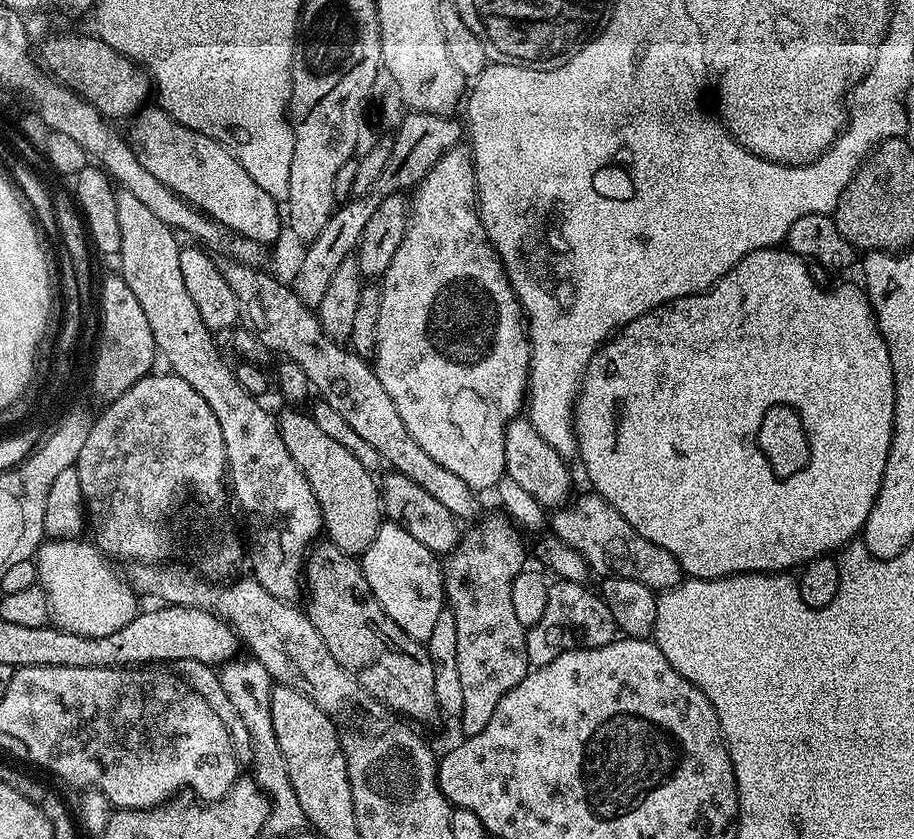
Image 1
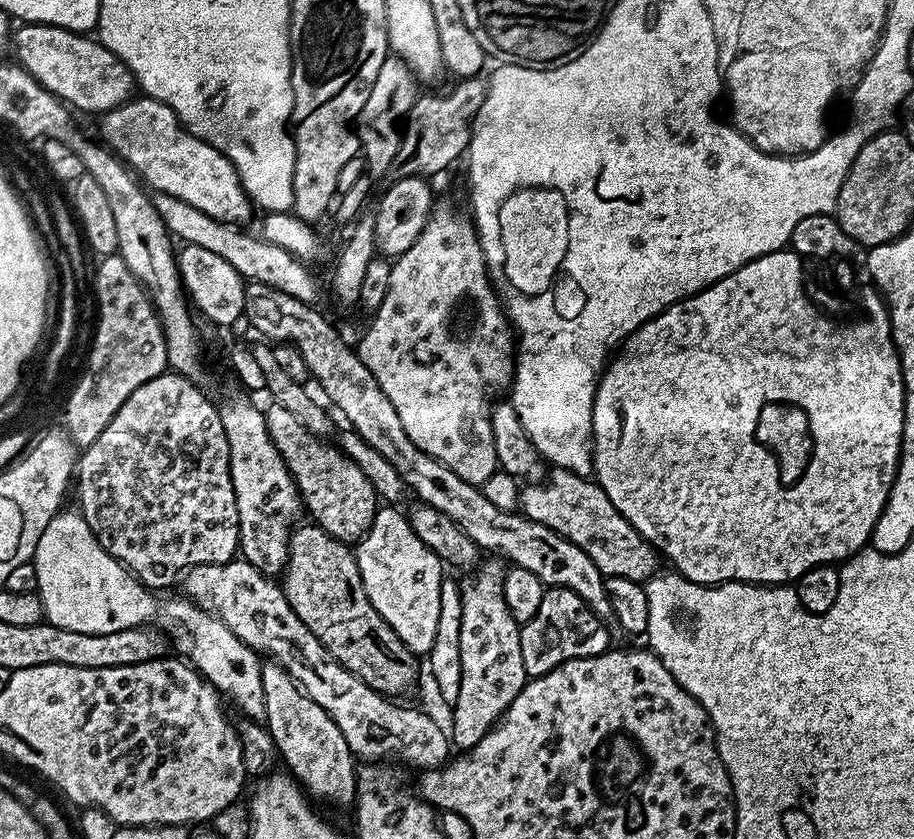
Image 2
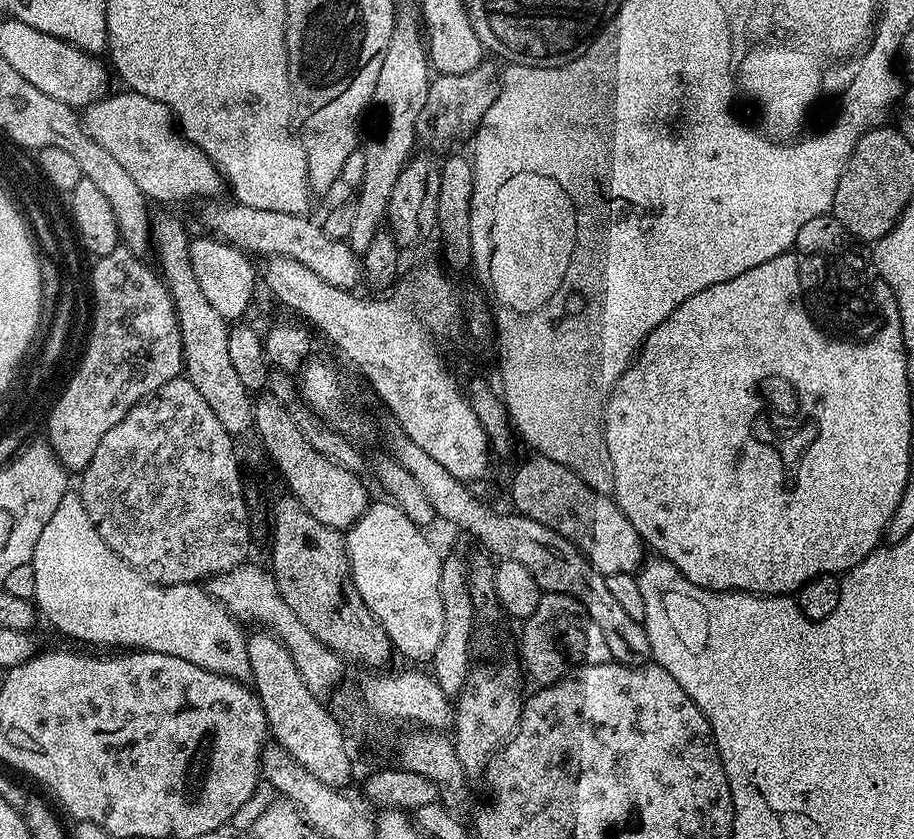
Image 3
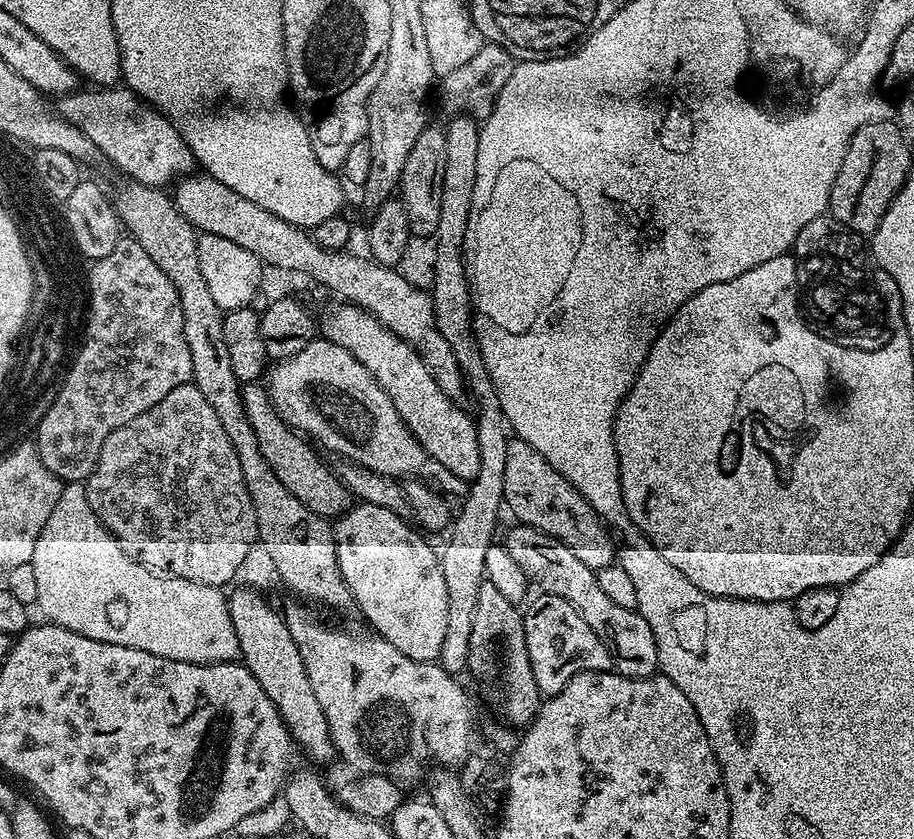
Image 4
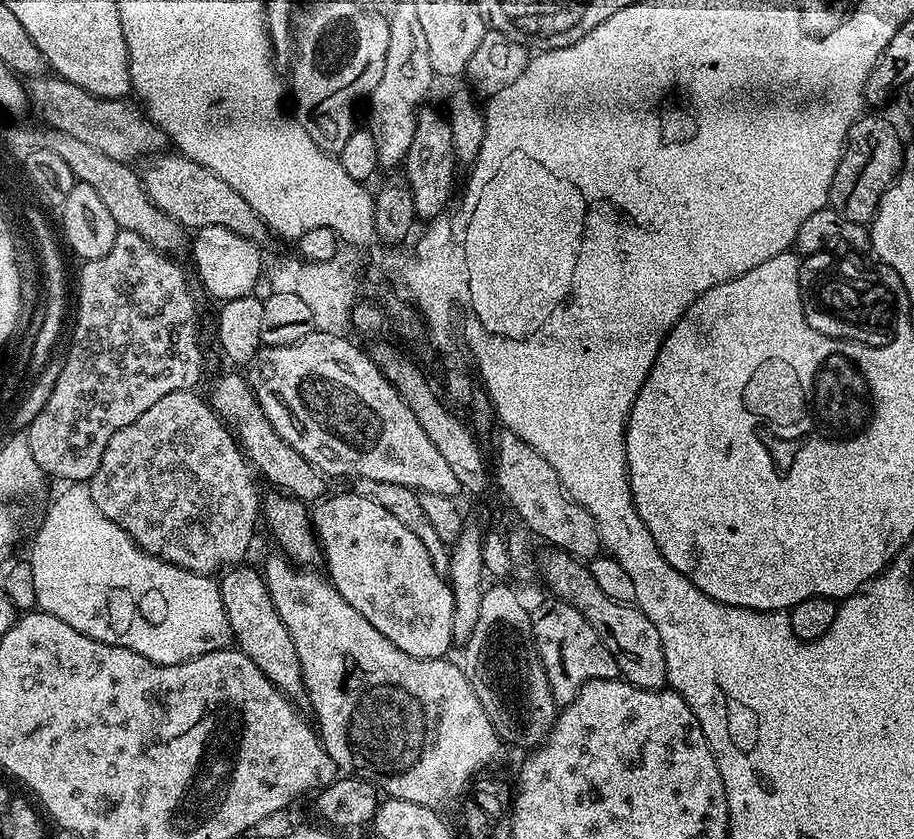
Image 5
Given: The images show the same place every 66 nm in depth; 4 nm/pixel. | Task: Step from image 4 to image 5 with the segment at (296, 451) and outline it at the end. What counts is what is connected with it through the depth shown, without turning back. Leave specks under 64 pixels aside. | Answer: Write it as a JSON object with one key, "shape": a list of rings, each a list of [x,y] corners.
{"shape":[[[228,371],[232,372],[218,377],[213,382],[212,389],[206,392],[206,399],[209,406],[215,410],[221,420],[227,423],[232,435],[236,437],[236,442],[244,453],[244,459],[259,475],[261,472],[276,487],[273,489],[294,496],[301,502],[319,501],[326,492],[325,477],[320,469],[315,464],[306,462],[306,458],[302,458],[302,454],[298,454],[298,450],[291,448],[278,434],[278,430],[270,426],[270,418],[266,418],[260,405],[260,397],[254,394],[247,379],[241,373],[240,376],[236,373],[239,371]]]}

